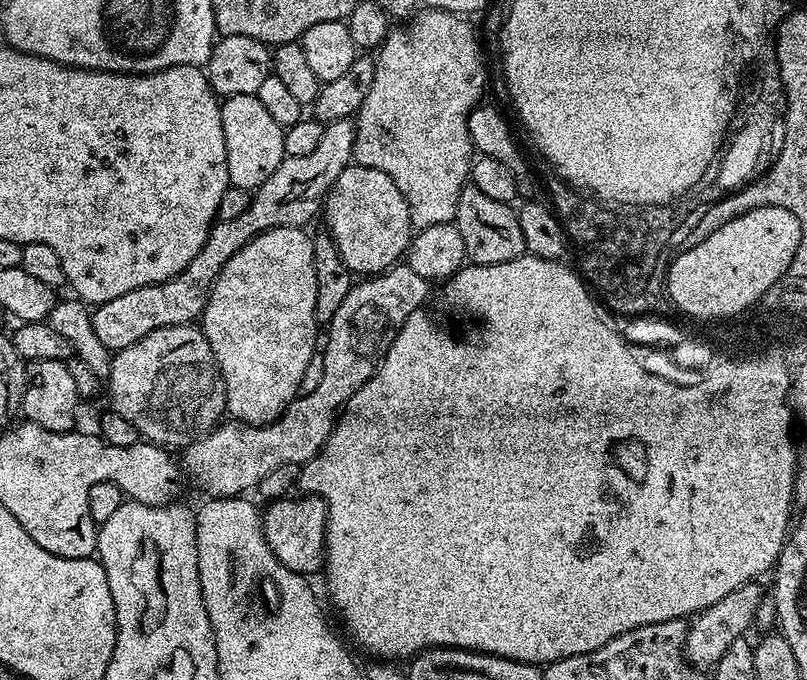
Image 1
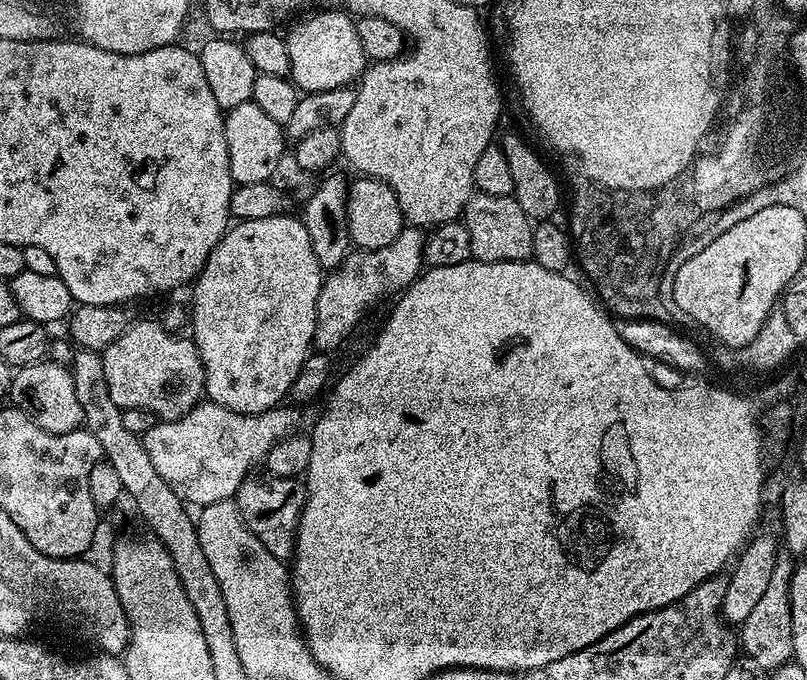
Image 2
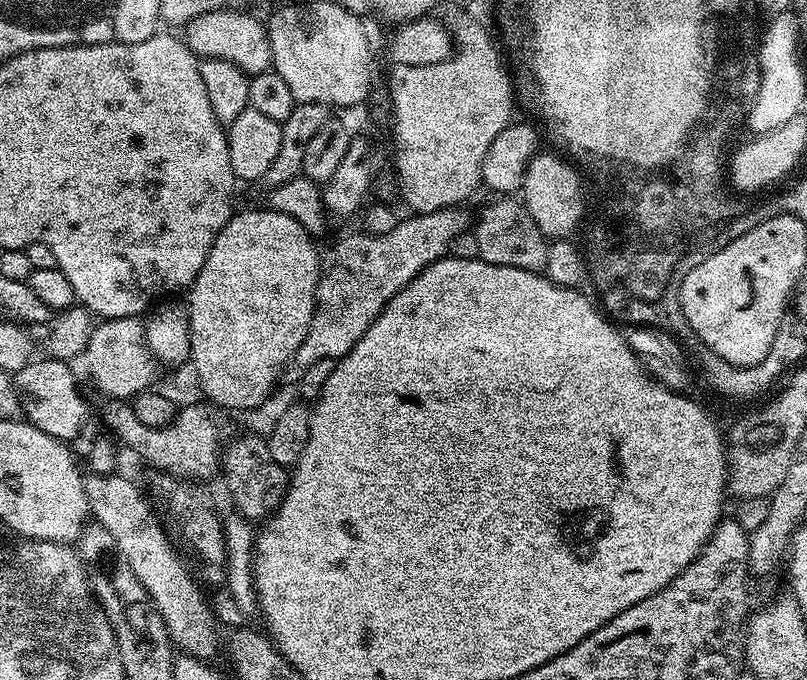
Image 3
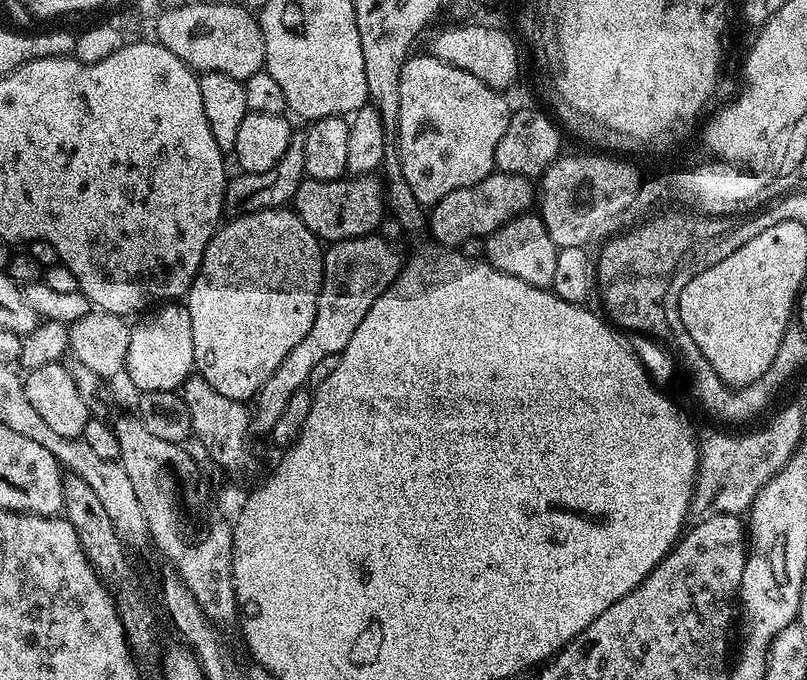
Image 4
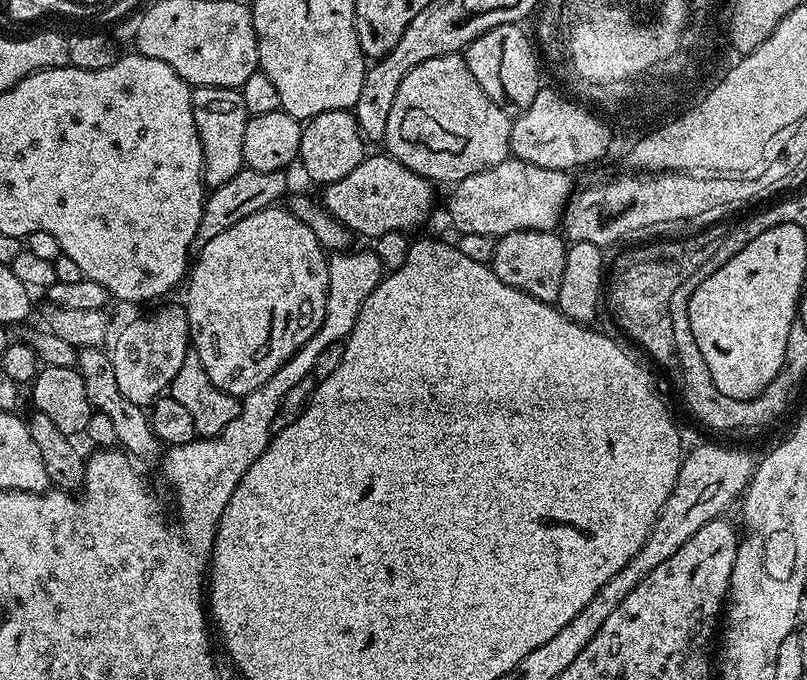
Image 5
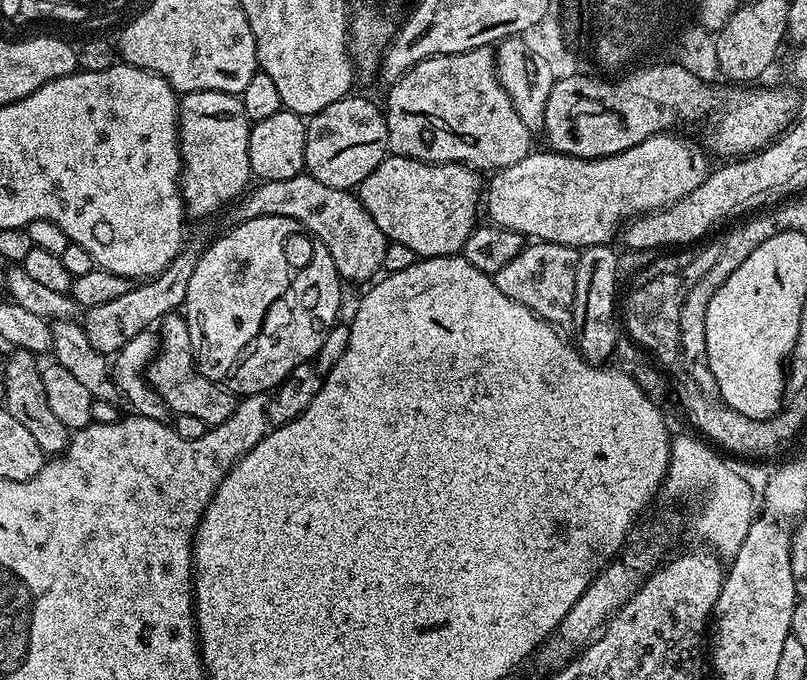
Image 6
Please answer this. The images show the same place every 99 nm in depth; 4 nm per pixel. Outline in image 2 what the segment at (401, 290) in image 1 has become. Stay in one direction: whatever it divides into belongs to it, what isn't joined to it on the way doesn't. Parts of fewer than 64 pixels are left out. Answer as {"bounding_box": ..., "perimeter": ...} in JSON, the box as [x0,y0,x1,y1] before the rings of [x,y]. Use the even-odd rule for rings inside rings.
{"bounding_box":[143,402,301,506],"perimeter":[[[201,402],[190,409],[182,418],[177,420],[160,420],[143,436],[144,449],[150,454],[150,462],[154,470],[162,474],[166,486],[178,494],[185,505],[203,506],[233,499],[242,486],[242,482],[253,471],[255,464],[259,465],[266,458],[266,454],[284,436],[293,435],[300,424],[301,409],[296,406],[277,406],[259,412],[258,414],[238,414],[234,410],[226,410],[226,406],[218,406],[211,402]]]}

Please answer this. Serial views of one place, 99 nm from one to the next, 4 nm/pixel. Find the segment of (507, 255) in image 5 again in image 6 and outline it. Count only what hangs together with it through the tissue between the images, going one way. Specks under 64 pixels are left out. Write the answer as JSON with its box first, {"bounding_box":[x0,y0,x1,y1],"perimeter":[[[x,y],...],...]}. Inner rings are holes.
{"bounding_box":[494,242,577,326],"perimeter":[[[543,242],[525,243],[524,249],[502,270],[494,274],[498,290],[514,302],[522,302],[526,310],[540,316],[553,326],[571,325],[576,307],[576,258],[577,249],[565,244],[546,244]]]}

